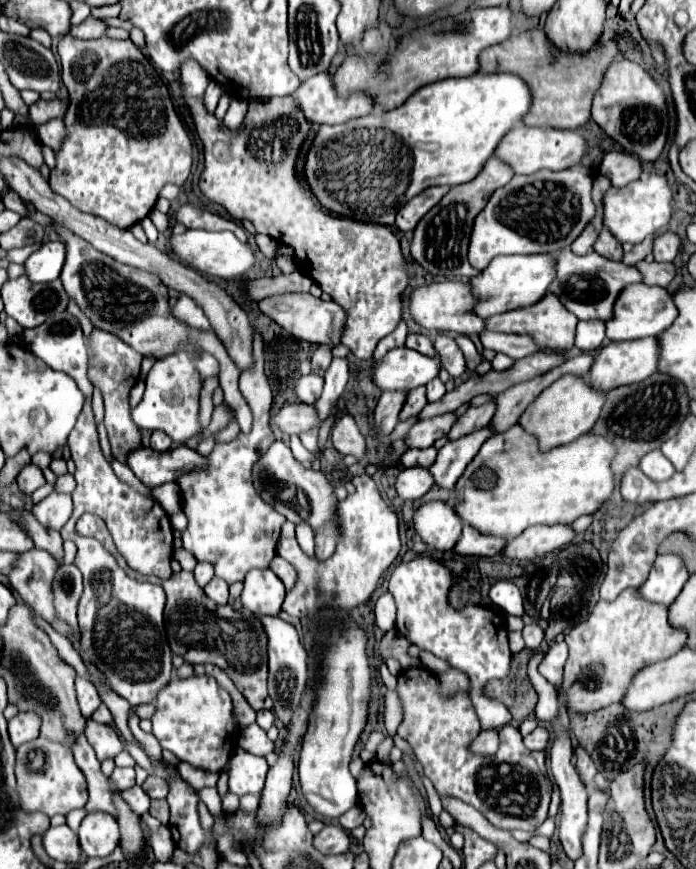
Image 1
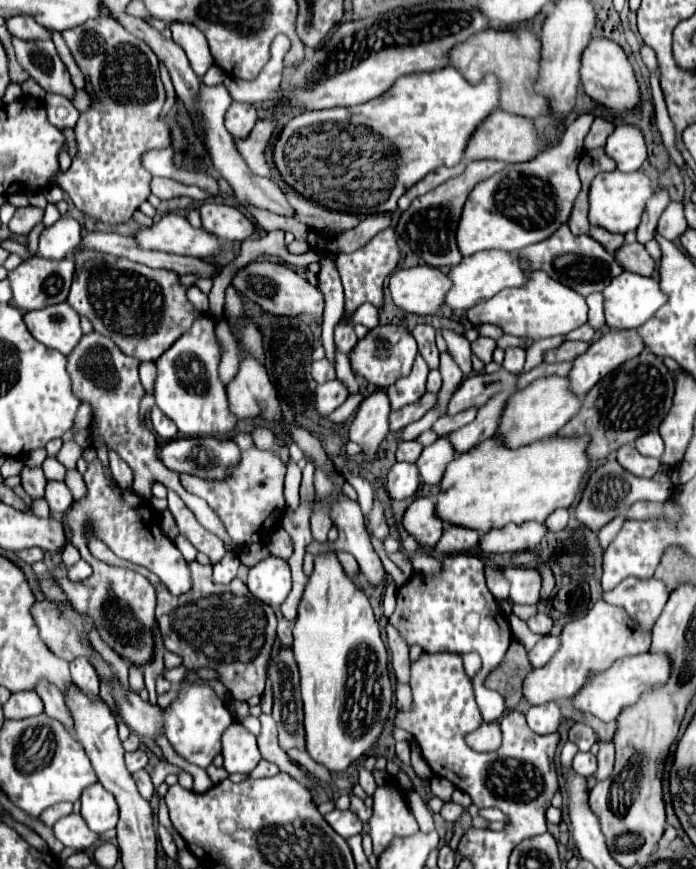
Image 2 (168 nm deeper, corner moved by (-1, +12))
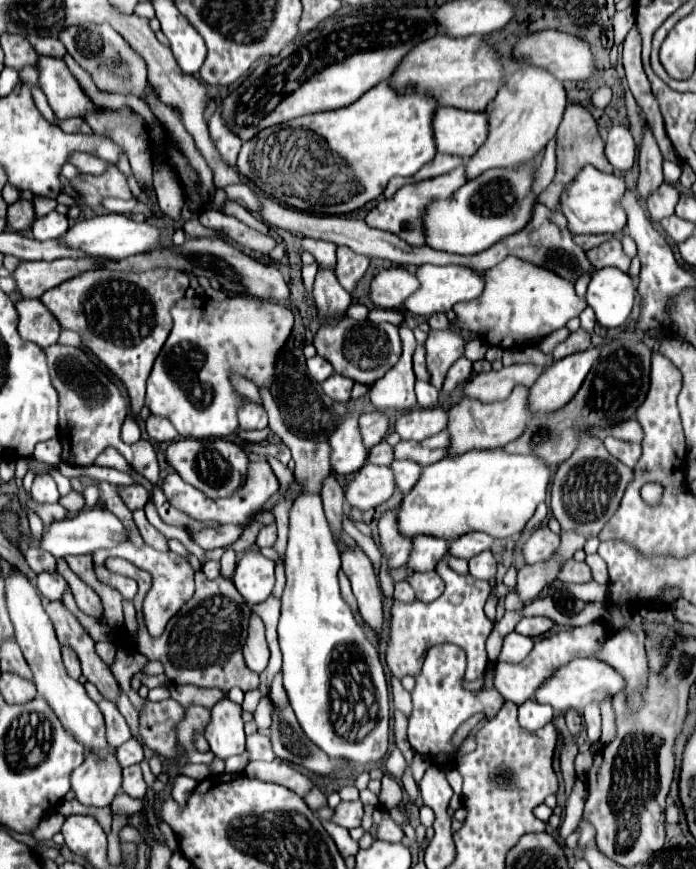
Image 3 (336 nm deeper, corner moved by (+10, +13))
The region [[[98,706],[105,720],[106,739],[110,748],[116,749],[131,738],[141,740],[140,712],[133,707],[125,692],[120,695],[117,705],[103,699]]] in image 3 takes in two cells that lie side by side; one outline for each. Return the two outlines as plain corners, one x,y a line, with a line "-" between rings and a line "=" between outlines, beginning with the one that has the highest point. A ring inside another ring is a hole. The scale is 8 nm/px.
125,692
120,695
117,706
119,708
119,712
121,715
123,715
123,717
125,717
125,721
127,721
129,725
129,730
132,733
132,738
141,740
141,736
139,734
140,712
137,712
135,707
133,707
=
103,699
101,703
99,702
98,706
105,720
106,739
110,748
116,749
116,747
132,738
129,725
125,721
125,717
119,712
116,704

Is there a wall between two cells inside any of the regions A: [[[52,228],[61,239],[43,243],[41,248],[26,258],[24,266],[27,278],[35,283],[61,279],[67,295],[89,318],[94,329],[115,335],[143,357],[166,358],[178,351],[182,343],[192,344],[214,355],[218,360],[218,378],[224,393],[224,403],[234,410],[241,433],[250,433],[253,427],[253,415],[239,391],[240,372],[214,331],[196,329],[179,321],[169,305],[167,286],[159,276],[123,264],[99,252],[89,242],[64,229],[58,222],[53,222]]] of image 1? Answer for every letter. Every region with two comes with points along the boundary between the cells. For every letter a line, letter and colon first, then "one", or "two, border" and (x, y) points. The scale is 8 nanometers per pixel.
A: two, border (61, 238), (65, 245), (65, 259), (59, 275), (60, 278)

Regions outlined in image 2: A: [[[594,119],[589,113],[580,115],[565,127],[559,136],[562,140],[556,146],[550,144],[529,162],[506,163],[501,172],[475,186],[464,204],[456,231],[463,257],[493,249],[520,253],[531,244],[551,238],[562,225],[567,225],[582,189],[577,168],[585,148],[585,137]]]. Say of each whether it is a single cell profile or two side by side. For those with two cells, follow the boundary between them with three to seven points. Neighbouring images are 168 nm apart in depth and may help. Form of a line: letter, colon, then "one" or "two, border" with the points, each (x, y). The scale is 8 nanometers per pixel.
A: one

